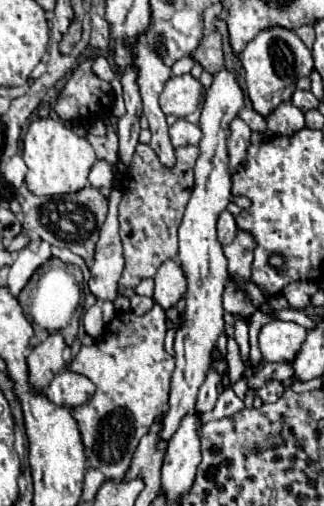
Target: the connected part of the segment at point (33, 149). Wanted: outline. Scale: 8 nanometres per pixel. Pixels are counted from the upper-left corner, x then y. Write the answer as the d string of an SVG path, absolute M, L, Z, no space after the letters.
M37 119L31 123L23 141L23 159L29 167L25 185L33 195L65 195L77 193L87 185L87 175L97 161L91 143L77 137L71 127L53 119Z

